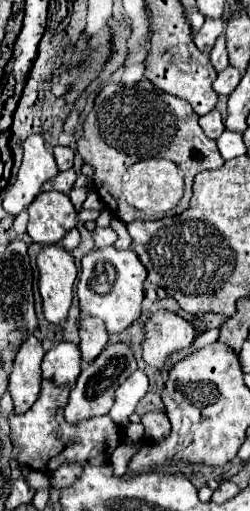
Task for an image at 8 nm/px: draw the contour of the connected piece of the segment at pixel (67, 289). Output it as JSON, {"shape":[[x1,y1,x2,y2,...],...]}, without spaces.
{"shape":[[47,245,37,257,37,267,45,319,51,325,63,325,73,301,73,283,77,277,73,255,59,245]]}

